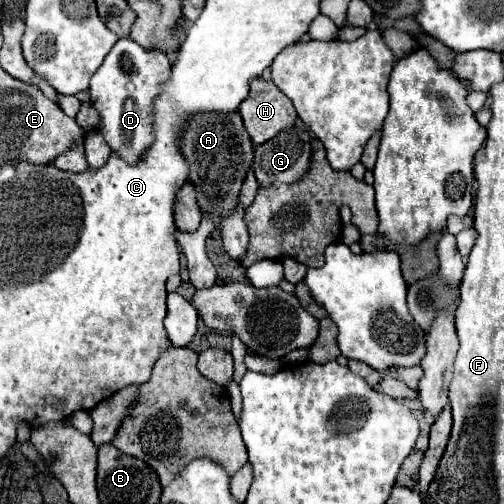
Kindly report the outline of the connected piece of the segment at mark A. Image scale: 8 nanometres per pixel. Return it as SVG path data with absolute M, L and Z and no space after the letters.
M217 112L209 116L193 116L193 120L189 120L181 136L181 154L189 164L189 180L197 190L197 202L201 212L207 212L215 220L223 220L237 208L239 202L243 204L243 208L247 208L253 202L259 188L259 183L251 170L253 142L245 132L239 112L233 112L233 116L217 116Z

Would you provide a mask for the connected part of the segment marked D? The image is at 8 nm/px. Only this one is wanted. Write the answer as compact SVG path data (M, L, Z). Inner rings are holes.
M123 38L123 40L117 40L117 44L111 48L111 52L105 56L103 64L91 78L91 106L97 110L97 114L101 118L97 130L103 134L103 138L111 146L111 150L117 156L121 156L127 164L139 164L141 156L145 156L145 152L149 150L149 146L155 140L155 136L153 136L153 104L161 92L161 84L165 84L165 80L169 78L169 72L171 72L171 64L169 64L169 58L165 52L155 50L155 48L145 50L137 42Z

